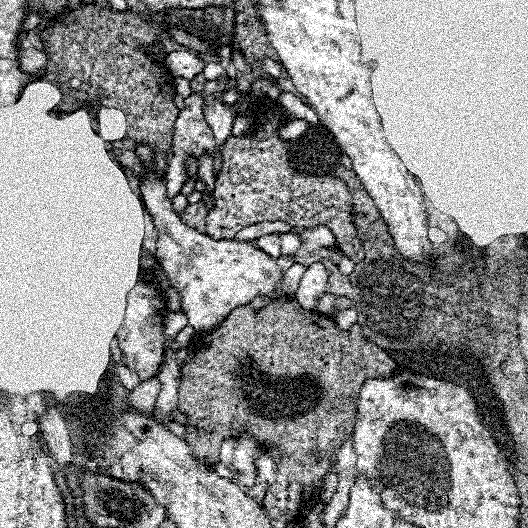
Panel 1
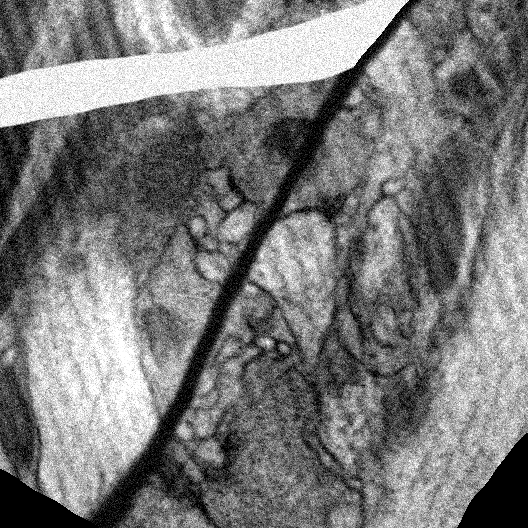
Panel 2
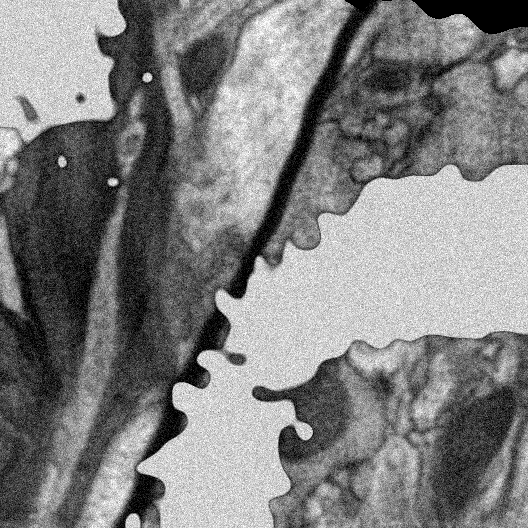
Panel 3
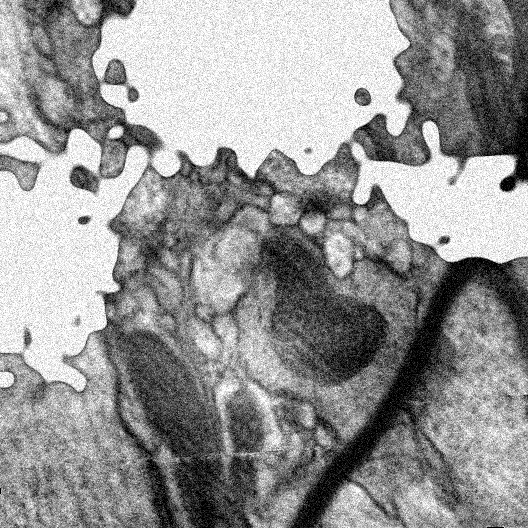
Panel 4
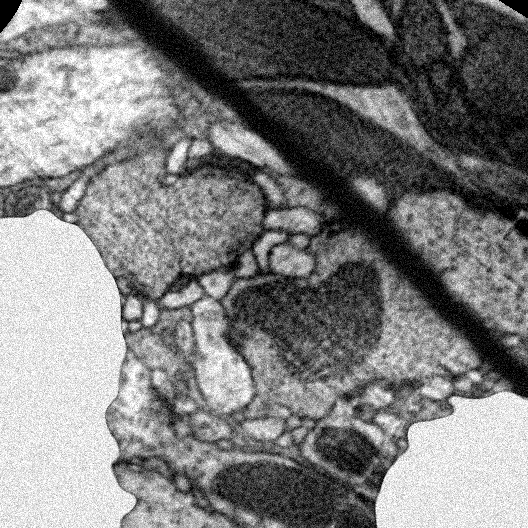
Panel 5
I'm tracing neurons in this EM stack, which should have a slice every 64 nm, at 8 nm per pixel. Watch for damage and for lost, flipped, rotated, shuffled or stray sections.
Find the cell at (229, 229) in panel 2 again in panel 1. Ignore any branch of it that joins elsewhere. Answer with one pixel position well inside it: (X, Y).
(314, 281)

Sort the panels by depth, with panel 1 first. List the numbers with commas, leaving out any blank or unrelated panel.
1, 2, 3, 4, 5

